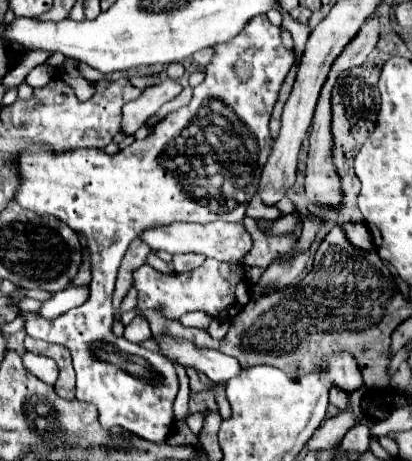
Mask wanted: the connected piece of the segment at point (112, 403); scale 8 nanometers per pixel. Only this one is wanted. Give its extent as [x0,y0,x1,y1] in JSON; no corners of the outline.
[16,17,294,443]

